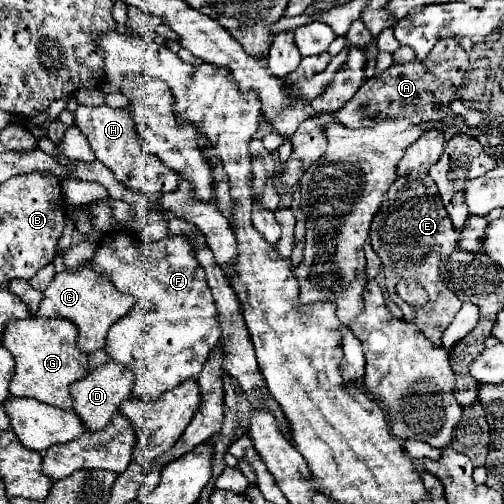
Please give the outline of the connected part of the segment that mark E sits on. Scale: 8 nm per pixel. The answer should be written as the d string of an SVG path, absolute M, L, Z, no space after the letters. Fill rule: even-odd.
M436 130L424 132L406 150L404 158L400 160L398 178L390 186L386 200L382 202L370 228L372 248L376 250L376 254L380 256L384 264L386 288L388 288L390 300L402 308L404 320L416 324L420 332L434 346L442 346L442 334L462 306L458 296L452 290L448 290L448 286L440 278L440 262L448 258L456 248L456 232L452 228L452 222L448 220L446 208L442 206L436 184L428 174L428 168L442 156L442 150L444 150L444 134ZM402 278L412 278L418 284L422 284L430 300L420 308L400 300L400 296L396 294L396 284Z

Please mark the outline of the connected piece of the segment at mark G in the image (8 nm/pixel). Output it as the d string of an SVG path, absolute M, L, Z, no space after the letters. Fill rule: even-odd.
M26 318L14 320L4 332L2 344L12 352L16 360L16 374L10 382L10 394L18 398L36 398L40 402L70 410L74 400L70 396L70 384L86 378L90 372L88 356L78 350L78 328L68 318Z

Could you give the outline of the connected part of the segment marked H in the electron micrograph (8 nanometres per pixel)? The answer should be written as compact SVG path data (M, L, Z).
M80 104L74 112L74 124L84 132L88 142L94 146L98 160L102 164L106 164L114 172L114 176L128 188L136 188L144 194L176 190L180 176L176 176L176 172L172 172L154 154L144 152L144 146L140 144L140 134L136 132L136 122L134 122L134 116L130 110Z

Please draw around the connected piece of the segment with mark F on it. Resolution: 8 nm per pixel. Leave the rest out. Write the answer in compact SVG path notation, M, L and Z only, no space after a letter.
M122 230L102 236L92 268L106 274L122 294L134 296L134 308L108 332L106 352L134 372L132 394L156 400L188 378L198 378L204 360L222 336L218 308L196 260L196 244L180 234L138 244Z

